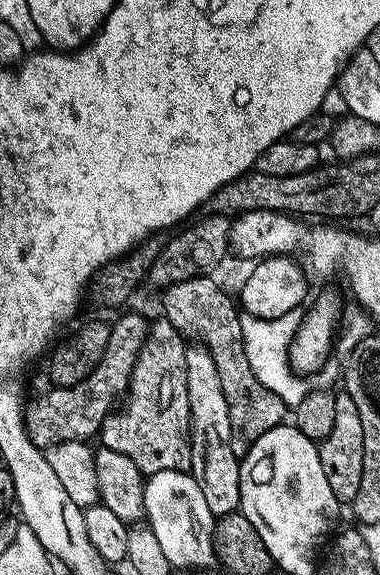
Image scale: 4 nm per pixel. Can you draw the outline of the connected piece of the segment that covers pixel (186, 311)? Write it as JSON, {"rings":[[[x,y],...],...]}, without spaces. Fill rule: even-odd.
{"rings":[[[200,274],[162,289],[161,316],[188,341],[206,346],[213,357],[217,375],[221,378],[221,394],[225,394],[225,406],[229,406],[233,454],[242,458],[247,455],[253,442],[261,438],[261,434],[269,434],[269,430],[284,423],[285,405],[281,398],[277,398],[277,394],[273,394],[273,390],[269,390],[269,386],[261,386],[261,382],[257,382],[257,374],[253,374],[253,366],[249,366],[249,357],[245,355],[241,330],[243,316],[232,293],[230,296],[215,278],[211,274]]]}

